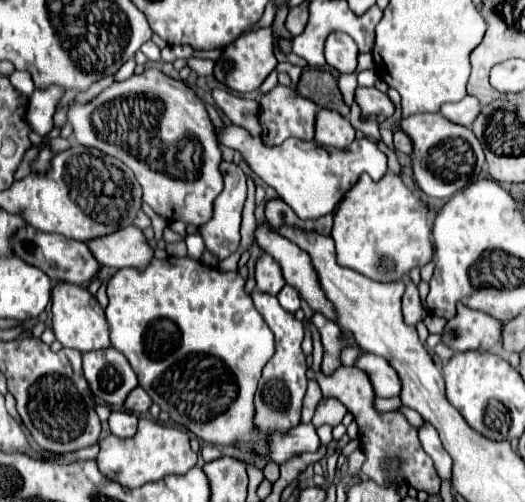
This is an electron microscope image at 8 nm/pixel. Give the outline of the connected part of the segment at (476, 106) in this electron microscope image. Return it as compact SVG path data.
M467 95L465 99L457 101L457 103L447 103L443 105L441 113L453 121L453 123L459 123L459 125L465 125L465 127L471 127L471 121L475 121L475 117L479 115L479 109L481 109L481 101L477 97L471 97Z

